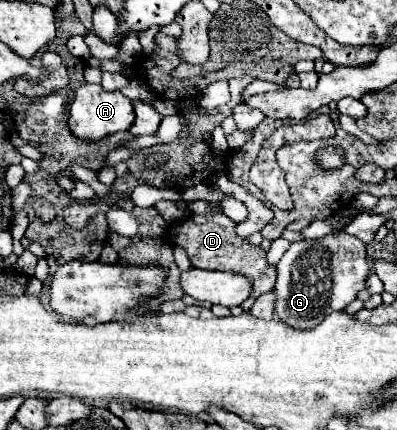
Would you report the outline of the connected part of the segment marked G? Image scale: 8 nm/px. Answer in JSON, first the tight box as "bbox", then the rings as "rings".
{"bbox":[275,231,369,327],"rings":[[[343,231],[325,235],[323,239],[291,243],[277,265],[275,293],[279,293],[277,317],[291,327],[315,327],[333,311],[343,311],[361,289],[369,275],[365,245]]]}

